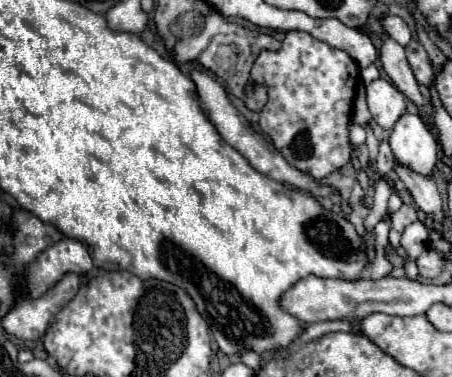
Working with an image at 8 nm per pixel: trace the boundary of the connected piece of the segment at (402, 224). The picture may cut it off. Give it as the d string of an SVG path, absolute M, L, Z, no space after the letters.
M402 206L396 214L392 214L392 226L394 230L402 232L408 224L412 224L416 220L416 208L414 206Z

